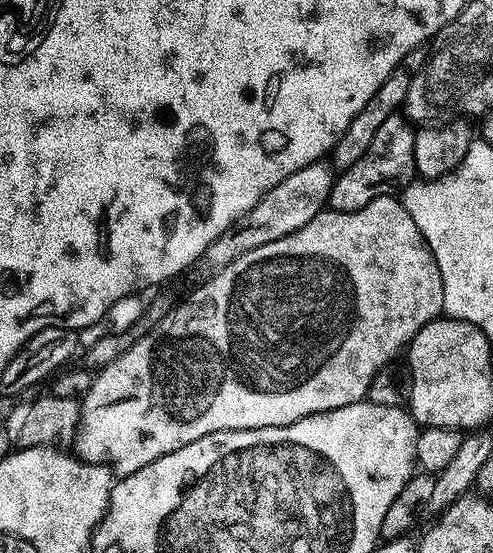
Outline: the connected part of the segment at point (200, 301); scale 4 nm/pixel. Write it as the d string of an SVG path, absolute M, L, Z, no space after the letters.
M395 195L373 199L373 203L352 213L318 213L309 219L309 223L305 223L305 227L293 231L293 235L285 235L285 239L273 239L273 243L265 243L241 255L212 277L215 278L196 291L192 301L169 310L144 337L136 336L120 357L94 374L89 391L81 398L81 422L73 442L74 452L82 460L110 466L119 477L128 477L141 471L141 467L149 467L153 459L161 459L161 455L169 455L177 451L177 447L185 447L185 443L193 443L193 439L201 439L210 433L292 425L314 413L349 407L364 400L367 388L373 383L373 375L392 364L396 360L395 356L398 353L400 356L406 350L425 323L434 321L443 313L445 299L445 287L441 283L437 259L433 259L421 231L417 231L413 215L405 211L402 200Z

